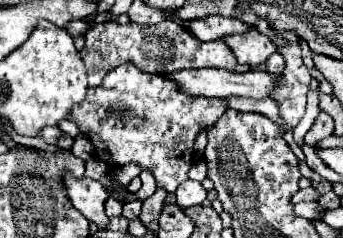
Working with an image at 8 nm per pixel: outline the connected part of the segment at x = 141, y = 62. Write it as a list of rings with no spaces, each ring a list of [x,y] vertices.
[[[163,21],[161,25],[139,25],[139,23],[129,23],[129,25],[119,25],[119,23],[95,23],[87,35],[85,35],[87,47],[81,51],[81,59],[87,67],[89,81],[97,85],[97,73],[107,73],[119,67],[121,63],[135,63],[145,73],[175,73],[183,69],[201,69],[201,67],[223,67],[231,69],[235,73],[243,73],[249,67],[243,67],[237,63],[235,55],[231,49],[225,45],[223,39],[203,43],[197,37],[193,37],[187,27],[183,27],[177,21]]]

